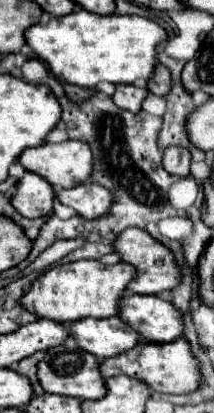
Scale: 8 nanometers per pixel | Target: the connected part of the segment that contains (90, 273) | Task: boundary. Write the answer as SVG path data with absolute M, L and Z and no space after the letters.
M90 259L90 261L74 261L74 263L66 263L66 265L56 265L52 269L48 269L46 273L42 273L30 287L28 293L24 293L20 297L22 307L30 313L34 313L40 319L52 319L56 323L72 323L78 321L82 317L112 317L118 315L118 299L122 297L126 283L136 275L136 269L132 265L126 263L116 263L116 265L102 265L102 261Z

